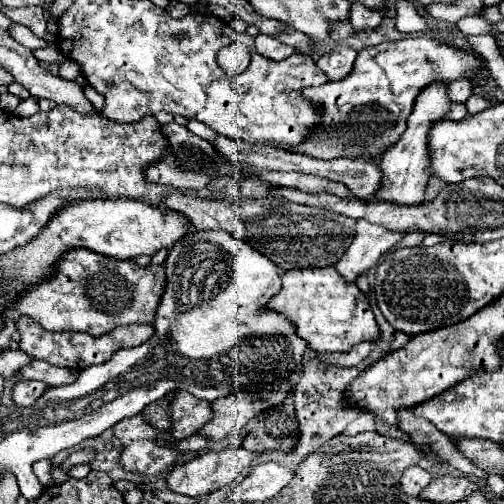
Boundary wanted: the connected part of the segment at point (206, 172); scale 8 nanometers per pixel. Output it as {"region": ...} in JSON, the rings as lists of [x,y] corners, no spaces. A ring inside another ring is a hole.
{"region":[[[171,122],[171,124],[161,126],[161,132],[167,138],[167,148],[159,162],[145,168],[145,182],[169,186],[169,188],[175,188],[181,192],[187,192],[187,190],[201,192],[209,186],[209,182],[213,178],[221,178],[221,176],[233,174],[233,170],[237,170],[233,164],[229,164],[229,160],[225,156],[221,156],[221,152],[217,152],[217,148],[213,144],[209,144],[209,140],[199,138],[185,126]]]}

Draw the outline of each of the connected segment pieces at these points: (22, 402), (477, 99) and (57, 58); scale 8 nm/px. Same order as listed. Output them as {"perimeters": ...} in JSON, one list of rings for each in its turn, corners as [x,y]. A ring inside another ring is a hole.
{"perimeters":[[[[21,380],[13,386],[13,400],[17,406],[33,406],[45,394],[45,390],[47,386],[41,382]]],[[[471,94],[471,96],[467,98],[467,102],[465,102],[469,114],[479,114],[481,110],[489,108],[491,104],[493,104],[493,102],[491,102],[491,96],[487,96],[487,94]]],[[[47,46],[47,48],[41,48],[41,50],[33,50],[33,56],[39,62],[61,62],[63,60],[63,54],[55,46]]]]}

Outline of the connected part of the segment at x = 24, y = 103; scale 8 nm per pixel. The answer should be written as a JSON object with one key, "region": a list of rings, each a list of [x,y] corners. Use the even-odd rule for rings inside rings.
{"region":[[[27,98],[27,100],[21,100],[15,114],[21,116],[21,118],[29,118],[31,114],[37,114],[39,112],[39,104],[35,98]]]}

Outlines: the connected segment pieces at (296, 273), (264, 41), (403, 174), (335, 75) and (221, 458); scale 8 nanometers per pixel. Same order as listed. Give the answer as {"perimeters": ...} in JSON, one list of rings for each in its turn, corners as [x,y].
{"perimeters":[[[[333,266],[287,270],[283,274],[283,288],[269,302],[269,308],[289,316],[297,326],[297,334],[317,352],[349,352],[359,342],[377,342],[381,338],[365,294],[355,284],[345,282]]],[[[259,34],[255,38],[255,50],[259,54],[263,54],[265,58],[271,58],[271,60],[283,60],[283,58],[287,58],[287,56],[291,56],[295,52],[293,46],[277,42],[275,38],[269,38],[265,34]]],[[[433,82],[421,90],[421,94],[415,100],[413,112],[407,120],[407,130],[403,132],[401,140],[377,158],[377,166],[383,178],[381,178],[379,190],[369,198],[369,204],[391,202],[395,206],[419,206],[425,202],[425,188],[427,188],[427,178],[429,178],[429,168],[431,168],[429,130],[433,128],[435,122],[447,118],[449,108],[451,108],[451,100],[447,96],[445,82]]],[[[341,44],[337,48],[333,48],[331,52],[323,54],[315,66],[329,78],[329,80],[341,80],[343,76],[347,76],[353,68],[353,62],[357,58],[357,50],[347,46],[347,44]]],[[[225,448],[219,452],[211,450],[211,452],[205,452],[185,464],[173,466],[173,470],[169,470],[169,474],[167,474],[167,484],[171,486],[173,492],[201,498],[221,486],[229,486],[239,474],[247,472],[247,468],[253,464],[253,460],[255,460],[253,452],[249,452],[245,448]]]]}

